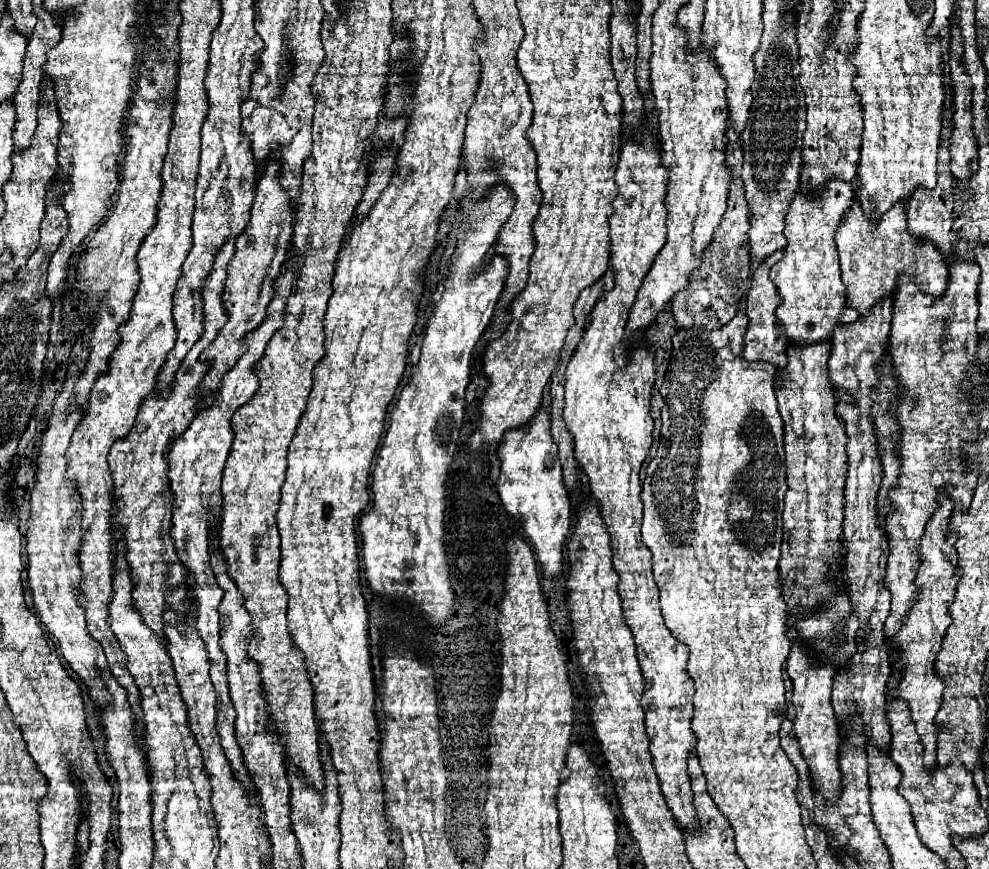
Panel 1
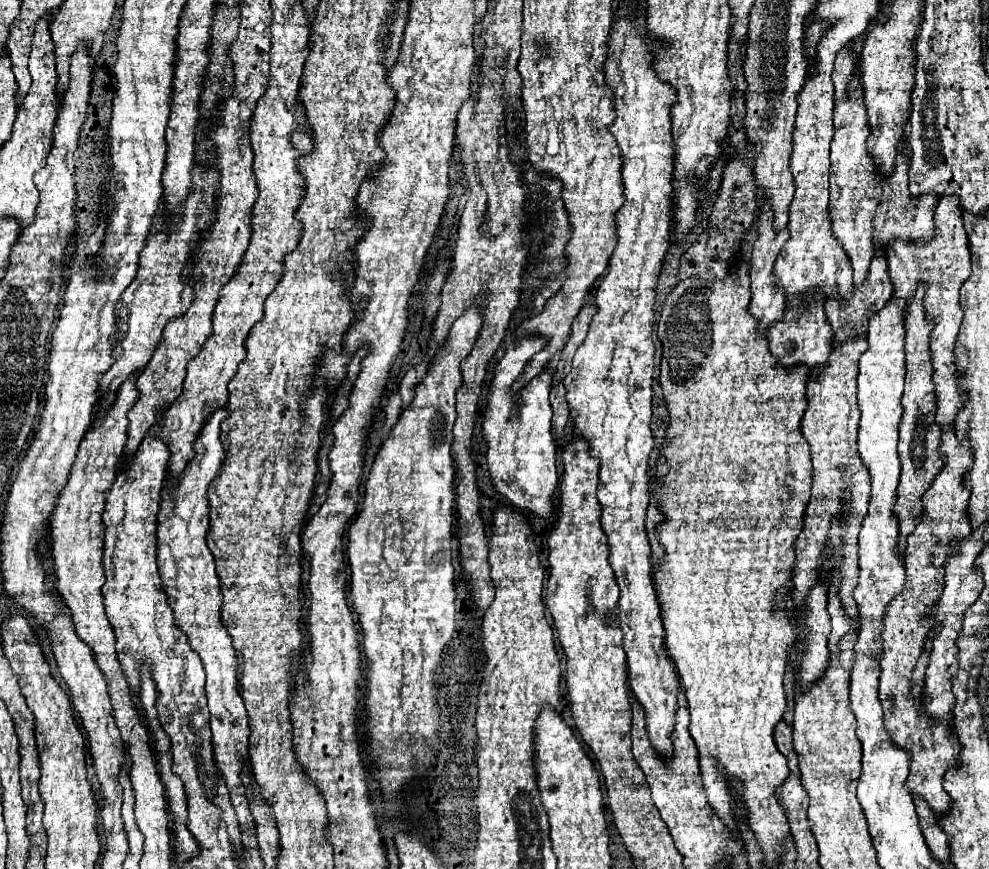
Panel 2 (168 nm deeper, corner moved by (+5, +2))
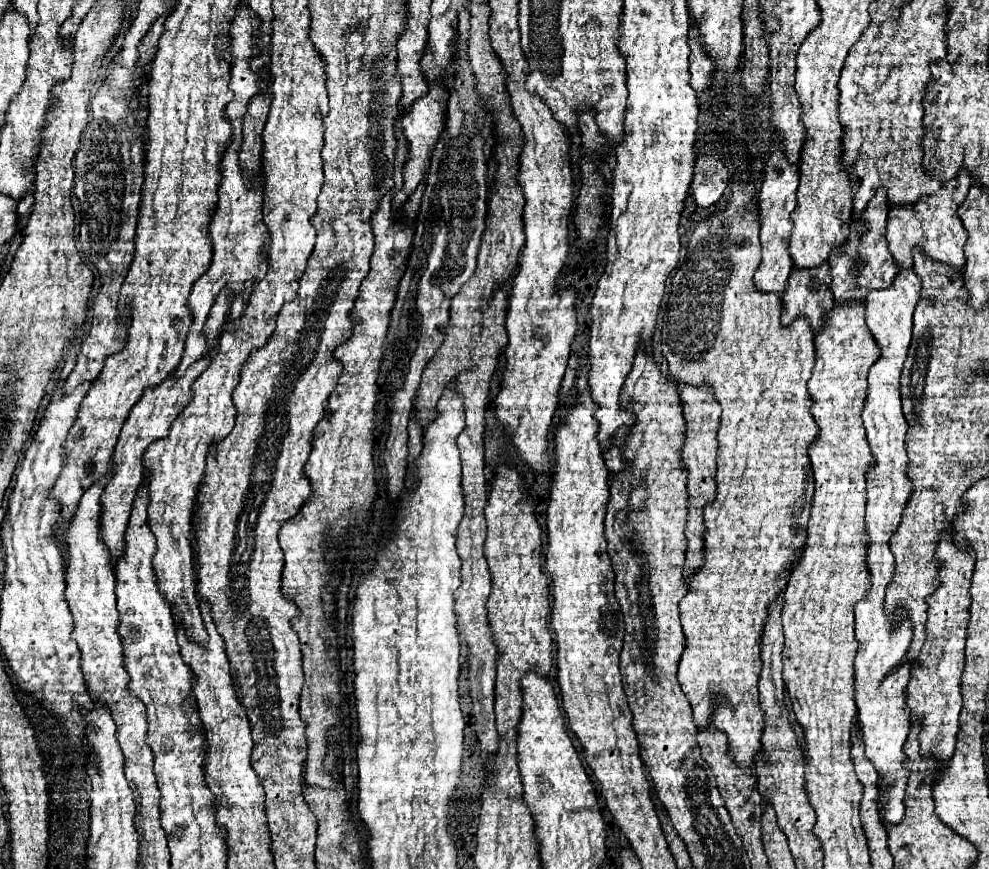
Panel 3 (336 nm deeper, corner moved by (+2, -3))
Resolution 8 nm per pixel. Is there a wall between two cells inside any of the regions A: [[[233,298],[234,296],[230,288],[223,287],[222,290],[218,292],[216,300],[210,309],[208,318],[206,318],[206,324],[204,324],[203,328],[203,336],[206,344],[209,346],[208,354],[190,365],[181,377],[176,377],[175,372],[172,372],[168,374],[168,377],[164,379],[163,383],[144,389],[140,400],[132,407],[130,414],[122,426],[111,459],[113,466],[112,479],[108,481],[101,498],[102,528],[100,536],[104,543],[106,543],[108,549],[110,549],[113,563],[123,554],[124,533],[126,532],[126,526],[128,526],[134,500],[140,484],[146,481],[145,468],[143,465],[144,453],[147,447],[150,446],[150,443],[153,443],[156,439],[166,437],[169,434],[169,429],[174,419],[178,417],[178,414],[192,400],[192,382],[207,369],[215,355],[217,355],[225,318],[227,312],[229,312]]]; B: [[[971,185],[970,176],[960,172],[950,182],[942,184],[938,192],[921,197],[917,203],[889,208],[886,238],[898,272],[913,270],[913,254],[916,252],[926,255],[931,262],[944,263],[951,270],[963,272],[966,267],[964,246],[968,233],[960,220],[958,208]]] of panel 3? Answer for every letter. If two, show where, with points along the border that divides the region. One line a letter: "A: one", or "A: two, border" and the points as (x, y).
A: one
B: one

